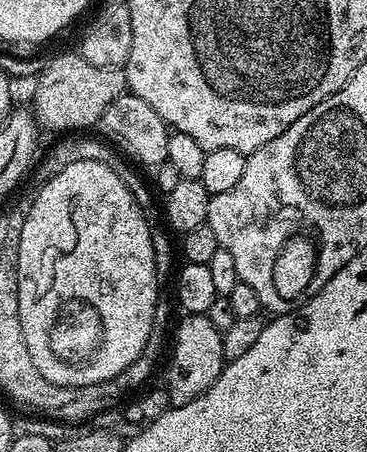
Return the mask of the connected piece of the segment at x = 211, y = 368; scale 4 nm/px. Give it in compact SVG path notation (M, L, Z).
M184 314L181 319L181 322L176 326L176 335L170 338L172 359L168 362L168 375L162 382L163 389L168 391L168 400L172 406L185 406L190 404L190 400L198 400L198 396L202 396L202 392L206 392L206 388L210 388L210 384L214 384L214 380L218 380L218 376L226 365L224 349L222 348L224 335L218 328L214 328L214 324L210 321L208 315Z

